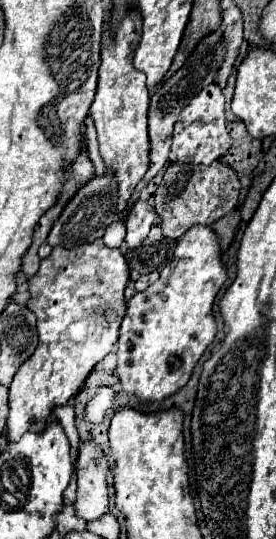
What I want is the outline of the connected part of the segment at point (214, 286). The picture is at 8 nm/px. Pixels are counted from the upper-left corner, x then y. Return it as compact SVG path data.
M193 226L191 230L185 232L185 236L179 240L177 248L175 248L175 254L173 254L173 260L161 270L161 278L157 282L153 282L147 290L143 292L137 292L129 302L127 302L127 314L123 318L123 324L121 324L121 334L119 334L119 340L117 340L117 368L115 368L115 374L119 376L119 382L123 386L123 392L129 394L129 396L135 396L137 400L141 402L161 402L165 398L169 398L171 394L175 394L179 388L183 388L197 364L197 360L203 356L205 348L213 342L215 334L217 334L217 324L213 320L213 300L219 292L219 288L223 286L223 282L227 280L227 270L223 268L221 264L221 256L219 256L219 242L217 242L217 236L213 234L213 230L209 226Z

